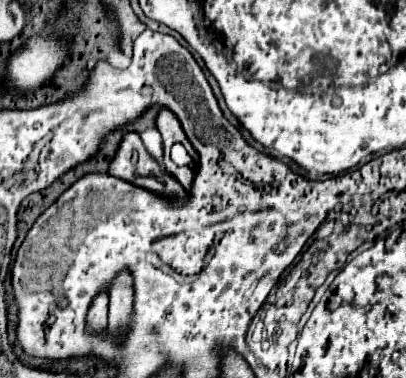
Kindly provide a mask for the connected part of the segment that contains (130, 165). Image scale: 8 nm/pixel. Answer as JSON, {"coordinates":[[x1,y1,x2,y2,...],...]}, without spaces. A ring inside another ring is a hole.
{"coordinates":[[128,133,120,143,120,149,110,163,110,175,130,181,142,189,150,189,160,197,174,195,174,201,182,201,182,197,186,197,184,187,160,169,136,133]]}

